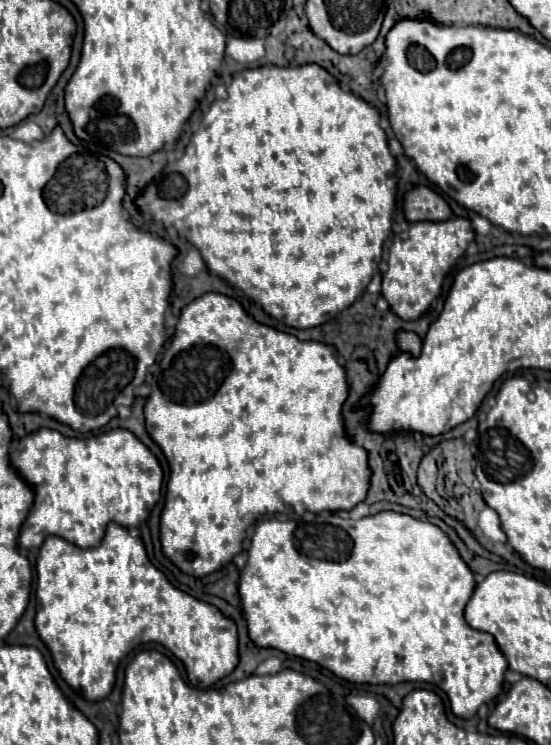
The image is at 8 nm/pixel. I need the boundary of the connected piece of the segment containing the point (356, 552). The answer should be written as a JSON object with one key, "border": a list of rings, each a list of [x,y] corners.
{"border":[[[330,512],[308,516],[308,520],[278,520],[278,518],[260,520],[254,526],[254,534],[248,550],[248,562],[240,572],[240,582],[238,582],[238,594],[240,594],[244,618],[248,622],[248,634],[256,646],[276,648],[284,654],[312,660],[324,666],[326,670],[330,670],[332,674],[336,674],[338,678],[356,684],[398,684],[398,682],[434,684],[442,692],[446,692],[450,700],[450,710],[458,718],[472,718],[482,704],[496,698],[500,694],[504,672],[508,668],[506,658],[498,650],[494,638],[486,632],[478,632],[470,628],[464,620],[464,606],[470,600],[472,590],[474,590],[474,574],[462,562],[458,550],[452,546],[448,536],[430,522],[420,522],[412,516],[396,514],[396,512],[378,512],[376,516],[366,516],[360,520],[352,520],[352,518],[344,520]]]}

